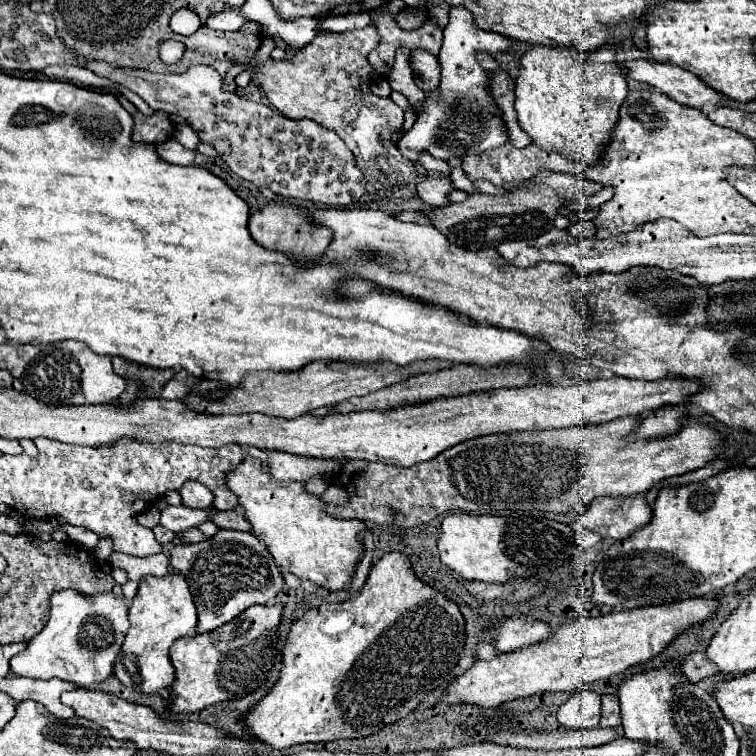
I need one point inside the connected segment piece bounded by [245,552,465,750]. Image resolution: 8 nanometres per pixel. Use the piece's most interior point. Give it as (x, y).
(349, 669)

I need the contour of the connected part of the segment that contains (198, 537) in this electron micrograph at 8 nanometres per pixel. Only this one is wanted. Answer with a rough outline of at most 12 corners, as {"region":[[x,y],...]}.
{"region":[[199,528],[179,532],[181,542],[197,544],[209,540]]}

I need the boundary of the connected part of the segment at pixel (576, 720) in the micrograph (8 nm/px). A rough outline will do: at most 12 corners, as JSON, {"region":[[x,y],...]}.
{"region":[[577,690],[557,712],[565,728],[597,728],[599,694]]}

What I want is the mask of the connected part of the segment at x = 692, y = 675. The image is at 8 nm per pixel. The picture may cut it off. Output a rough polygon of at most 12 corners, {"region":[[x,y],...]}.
{"region":[[703,652],[683,660],[683,676],[697,684],[717,674]]}

